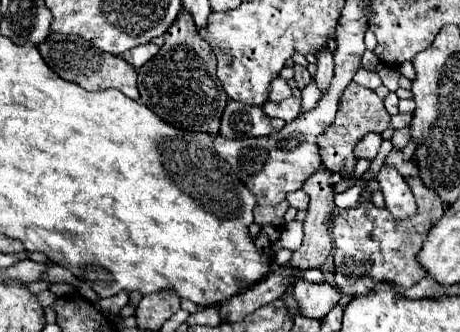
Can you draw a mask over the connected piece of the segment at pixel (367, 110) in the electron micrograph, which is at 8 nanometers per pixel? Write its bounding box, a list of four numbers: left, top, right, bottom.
[316,81,390,179]

